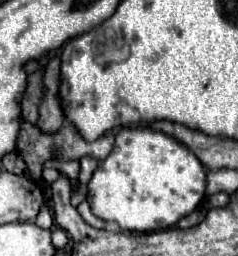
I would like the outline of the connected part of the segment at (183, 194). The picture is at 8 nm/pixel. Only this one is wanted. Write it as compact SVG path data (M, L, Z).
M125 128L117 134L111 154L97 166L89 184L87 184L87 202L91 212L105 220L117 222L123 230L135 232L155 232L165 230L177 224L183 216L191 214L205 198L205 168L183 144L175 142L175 138L151 130L151 128Z

